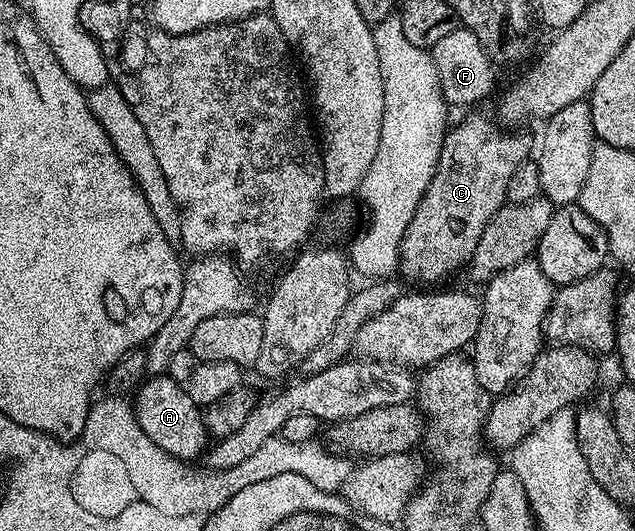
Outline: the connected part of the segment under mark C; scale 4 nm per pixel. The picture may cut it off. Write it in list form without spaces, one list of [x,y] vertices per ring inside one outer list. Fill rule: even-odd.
[[[468,115],[457,127],[455,124],[445,134],[434,177],[402,237],[398,271],[410,282],[424,283],[420,285],[440,285],[447,275],[452,275],[455,271],[463,272],[467,268],[474,249],[478,249],[478,241],[486,225],[494,217],[494,213],[498,213],[501,207],[505,206],[510,176],[514,174],[514,169],[529,162],[531,155],[528,154],[531,151],[533,154],[534,139],[523,135],[520,132],[523,130],[505,129],[495,118],[493,119],[488,115]]]

